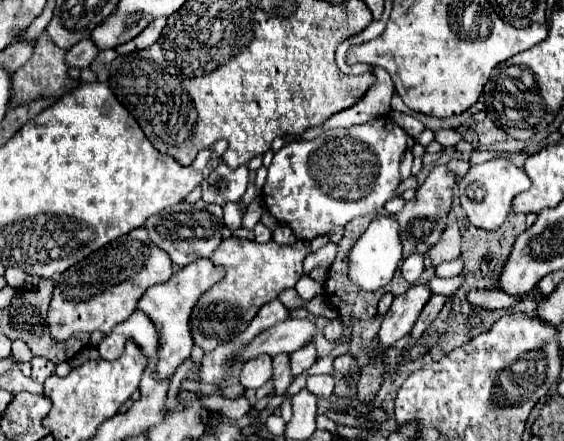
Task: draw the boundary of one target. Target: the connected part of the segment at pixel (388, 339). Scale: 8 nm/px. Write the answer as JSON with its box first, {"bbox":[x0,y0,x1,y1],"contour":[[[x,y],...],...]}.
{"bbox":[378,282,432,348],"contour":[[[422,282],[422,284],[410,286],[410,290],[406,294],[400,294],[394,298],[394,302],[392,302],[390,310],[384,314],[382,326],[378,330],[380,348],[394,346],[394,342],[398,342],[402,336],[406,336],[414,328],[422,308],[426,306],[430,296],[432,296],[430,284]]]}

